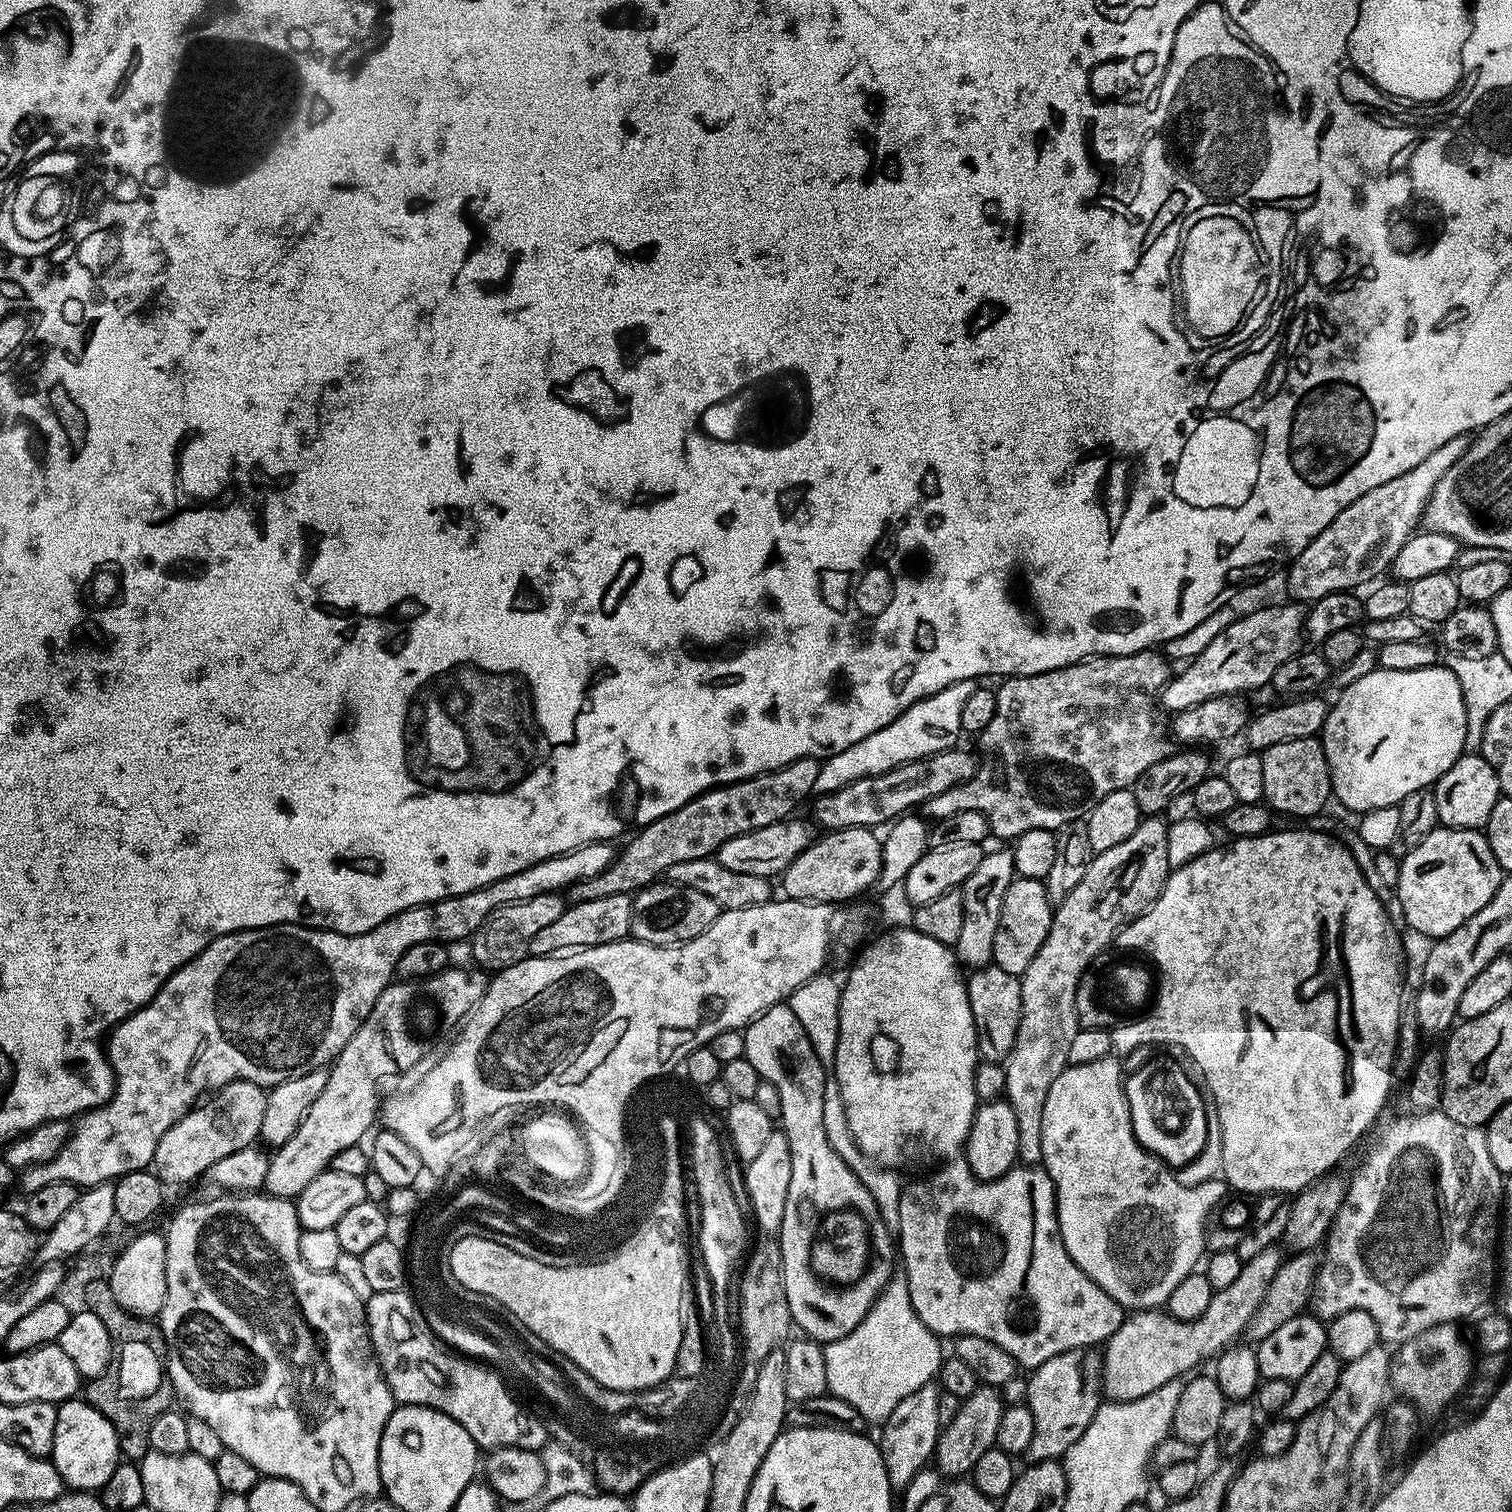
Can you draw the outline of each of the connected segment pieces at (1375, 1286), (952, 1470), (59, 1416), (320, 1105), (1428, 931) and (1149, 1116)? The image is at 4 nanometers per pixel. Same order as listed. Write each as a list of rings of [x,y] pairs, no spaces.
[[[1443,1110],[1434,1112],[1417,1112],[1415,1114],[1407,1114],[1408,1116],[1400,1116],[1388,1129],[1384,1132],[1384,1137],[1380,1140],[1380,1145],[1369,1154],[1364,1160],[1364,1165],[1360,1170],[1350,1176],[1348,1180],[1348,1193],[1342,1202],[1342,1206],[1338,1210],[1338,1214],[1332,1223],[1332,1229],[1328,1232],[1326,1239],[1323,1241],[1324,1256],[1319,1261],[1316,1269],[1316,1282],[1312,1285],[1312,1298],[1310,1308],[1313,1313],[1321,1321],[1331,1322],[1338,1314],[1346,1314],[1346,1310],[1366,1310],[1370,1314],[1370,1318],[1374,1318],[1374,1322],[1378,1326],[1378,1334],[1381,1341],[1388,1346],[1399,1346],[1405,1344],[1408,1340],[1413,1340],[1418,1334],[1422,1334],[1426,1330],[1435,1327],[1436,1324],[1456,1324],[1464,1320],[1467,1316],[1475,1317],[1481,1311],[1480,1307],[1488,1300],[1488,1295],[1492,1292],[1492,1287],[1498,1284],[1498,1245],[1502,1240],[1502,1205],[1504,1202],[1504,1182],[1505,1177],[1498,1170],[1498,1166],[1494,1166],[1494,1162],[1490,1159],[1490,1149],[1486,1147],[1486,1131],[1483,1127],[1475,1124],[1463,1124],[1462,1122],[1454,1122],[1454,1118],[1450,1118]]]
[[[981,1386],[970,1398],[966,1398],[960,1405],[954,1422],[943,1425],[934,1455],[935,1465],[939,1471],[949,1478],[964,1478],[971,1473],[973,1466],[986,1454],[986,1450],[994,1447],[998,1424],[1002,1422],[1002,1414],[1006,1407],[1006,1400],[1000,1397],[1001,1389],[996,1386]]]
[[[66,1400],[56,1409],[54,1446],[50,1459],[69,1489],[89,1494],[103,1490],[106,1482],[110,1482],[110,1474],[114,1474],[116,1465],[122,1460],[116,1428],[87,1400]]]
[[[449,966],[443,968],[438,974],[421,980],[397,979],[389,984],[386,990],[382,990],[378,1002],[374,1002],[374,1010],[370,1010],[370,1014],[362,1022],[362,1026],[358,1026],[354,1038],[350,1038],[350,1042],[346,1042],[344,1049],[332,1061],[328,1068],[326,1086],[322,1090],[322,1094],[318,1094],[318,1098],[314,1098],[314,1106],[310,1106],[306,1118],[302,1118],[302,1126],[298,1126],[298,1130],[294,1130],[290,1142],[286,1142],[269,1155],[270,1170],[266,1170],[263,1191],[269,1196],[295,1201],[296,1197],[302,1194],[302,1190],[306,1190],[306,1186],[310,1186],[310,1182],[314,1182],[314,1178],[318,1178],[318,1174],[329,1171],[334,1154],[346,1150],[346,1146],[360,1144],[363,1136],[367,1137],[373,1131],[372,1123],[375,1120],[377,1123],[378,1113],[382,1108],[382,1096],[376,1093],[380,1088],[380,1079],[390,1075],[391,1072],[404,1072],[419,1062],[420,1051],[423,1050],[424,1043],[436,1032],[436,1008],[471,1010],[479,1004],[485,987],[485,977],[475,976],[474,973],[467,972],[464,968]]]
[[[1437,826],[1433,832],[1426,834],[1418,846],[1407,849],[1400,860],[1400,877],[1394,889],[1394,895],[1400,899],[1400,908],[1404,911],[1404,920],[1416,932],[1424,936],[1439,938],[1458,930],[1462,922],[1474,918],[1504,881],[1505,871],[1498,866],[1498,858],[1494,858],[1494,850],[1490,850],[1490,842],[1483,831],[1475,828],[1446,828]]]
[[[1148,1059],[1126,1080],[1128,1105],[1136,1141],[1147,1152],[1159,1156],[1169,1166],[1181,1166],[1194,1159],[1207,1142],[1207,1120],[1202,1097],[1186,1074],[1171,1059]]]

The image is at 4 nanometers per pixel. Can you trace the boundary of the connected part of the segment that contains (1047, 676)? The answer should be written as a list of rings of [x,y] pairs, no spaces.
[[[1149,650],[1126,654],[1125,656],[1090,656],[1086,660],[1080,660],[1077,664],[1067,664],[1066,667],[1058,670],[1050,670],[1042,674],[1030,674],[1029,676],[1007,677],[1001,683],[1004,685],[995,689],[996,713],[990,722],[990,726],[986,726],[986,730],[982,730],[978,734],[978,740],[988,744],[989,750],[992,751],[992,776],[988,772],[981,771],[968,783],[946,790],[942,795],[935,796],[933,800],[927,800],[922,806],[923,815],[941,820],[950,814],[958,814],[962,810],[978,810],[988,818],[991,835],[993,837],[1001,836],[1002,839],[1008,840],[1007,842],[1015,841],[1017,836],[1026,834],[1026,830],[1042,830],[1043,828],[1059,830],[1063,824],[1075,824],[1081,818],[1087,817],[1092,808],[1098,806],[1098,802],[1102,802],[1102,798],[1106,798],[1106,794],[1110,794],[1114,790],[1131,788],[1132,783],[1142,774],[1142,770],[1146,770],[1154,762],[1172,755],[1174,744],[1166,735],[1165,725],[1163,728],[1162,725],[1156,724],[1158,697],[1160,691],[1164,689],[1164,685],[1170,679],[1168,667],[1170,667],[1169,661],[1159,651]]]

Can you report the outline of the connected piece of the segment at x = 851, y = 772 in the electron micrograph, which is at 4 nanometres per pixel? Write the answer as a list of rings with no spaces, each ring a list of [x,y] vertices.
[[[963,680],[957,684],[946,686],[946,690],[938,690],[932,696],[927,696],[925,700],[914,700],[905,712],[898,714],[898,718],[894,718],[894,722],[890,722],[890,726],[882,726],[882,730],[870,734],[870,738],[862,738],[862,742],[854,742],[854,746],[827,757],[821,763],[818,782],[814,782],[814,793],[833,792],[842,786],[850,786],[850,782],[858,782],[858,778],[886,774],[886,770],[894,770],[899,764],[905,764],[911,760],[921,760],[924,756],[932,756],[936,752],[945,752],[947,748],[953,747],[959,741],[956,739],[961,739],[962,736],[960,730],[962,706],[966,703],[966,698],[970,698],[970,694],[974,694],[977,686],[976,680]]]

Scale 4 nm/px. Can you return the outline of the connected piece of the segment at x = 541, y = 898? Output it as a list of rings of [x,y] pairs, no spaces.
[[[561,893],[538,894],[538,898],[530,898],[526,902],[514,902],[510,906],[502,906],[478,926],[478,930],[470,937],[472,956],[484,968],[499,970],[509,968],[523,960],[530,953],[530,942],[534,942],[537,934],[550,926],[564,912],[566,900]]]

